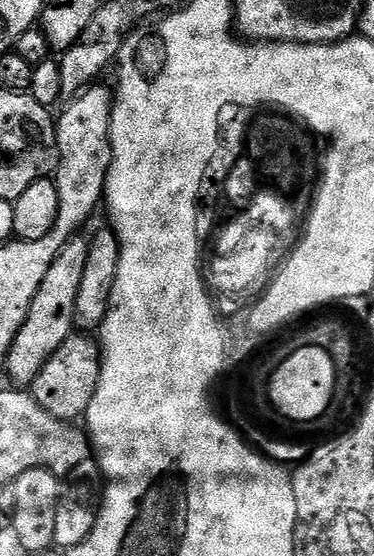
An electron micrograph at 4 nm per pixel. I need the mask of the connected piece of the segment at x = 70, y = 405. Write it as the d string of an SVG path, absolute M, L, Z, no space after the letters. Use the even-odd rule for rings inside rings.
M75 333L69 335L48 357L44 369L36 377L32 384L32 394L34 399L44 408L49 415L63 421L78 421L85 416L88 405L96 393L96 385L100 377L102 368L102 353L97 342L94 343L89 334ZM78 419L78 420L74 420Z

